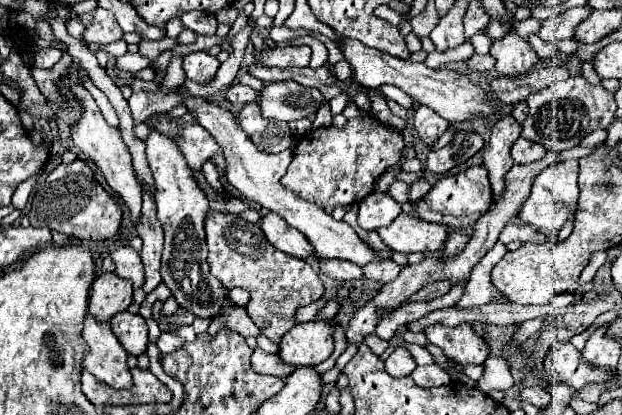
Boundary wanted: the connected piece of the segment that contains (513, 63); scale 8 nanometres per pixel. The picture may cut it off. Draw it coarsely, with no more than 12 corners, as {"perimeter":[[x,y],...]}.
{"perimeter":[[517,34],[495,40],[489,54],[501,76],[525,74],[539,62]]}

